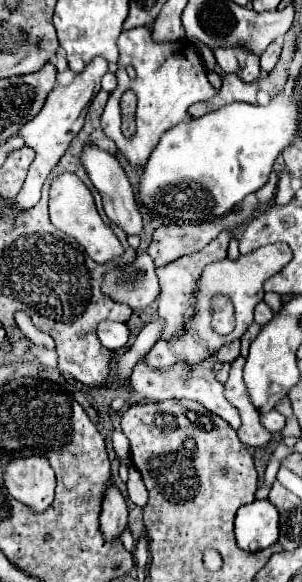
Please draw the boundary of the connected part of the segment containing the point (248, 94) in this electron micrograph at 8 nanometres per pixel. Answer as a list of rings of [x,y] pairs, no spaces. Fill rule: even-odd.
[[[224,75],[222,77],[222,89],[216,97],[204,101],[204,103],[194,103],[190,107],[190,115],[192,117],[200,117],[208,111],[216,111],[228,103],[234,103],[234,101],[244,101],[244,103],[256,103],[256,91],[258,91],[258,85],[252,83],[244,83],[240,81],[240,77],[236,75]]]

